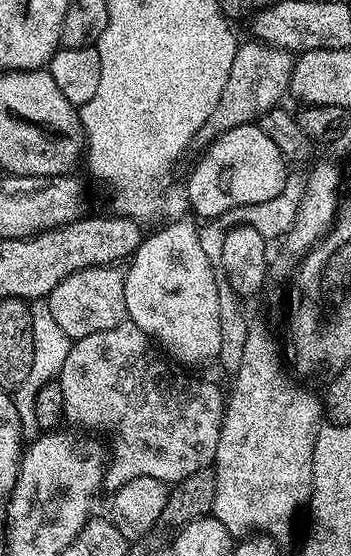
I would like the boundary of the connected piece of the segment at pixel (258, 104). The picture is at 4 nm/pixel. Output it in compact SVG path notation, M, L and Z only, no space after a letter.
M259 40L245 41L238 47L234 63L231 64L230 75L227 76L226 87L215 104L215 109L203 127L199 128L194 141L200 147L207 147L223 132L231 128L250 125L258 121L267 111L274 109L282 96L288 93L290 77L293 75L294 55L278 45L271 45Z

